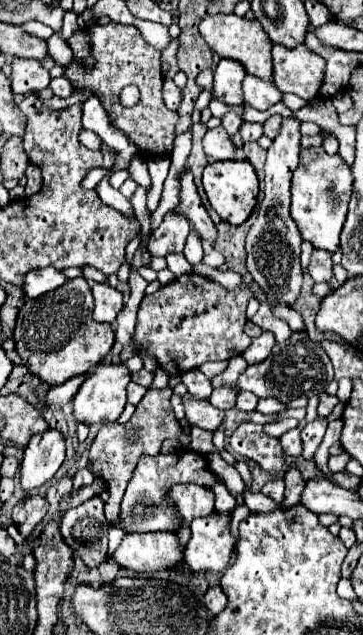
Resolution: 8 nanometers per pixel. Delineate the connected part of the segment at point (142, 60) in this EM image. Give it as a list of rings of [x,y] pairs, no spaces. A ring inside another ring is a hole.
[[[108,23],[108,25],[88,25],[86,33],[90,35],[92,47],[90,53],[96,61],[96,65],[86,67],[76,57],[72,57],[70,65],[64,71],[64,77],[74,85],[76,91],[90,91],[96,95],[104,109],[110,115],[110,121],[116,129],[120,129],[132,145],[136,145],[138,153],[144,157],[150,155],[170,155],[172,153],[172,141],[176,137],[176,123],[180,119],[178,111],[170,111],[162,101],[162,67],[160,67],[160,51],[150,47],[140,31],[134,25],[122,25],[122,23]],[[136,85],[140,89],[140,101],[132,109],[120,107],[118,95],[122,87]]]

